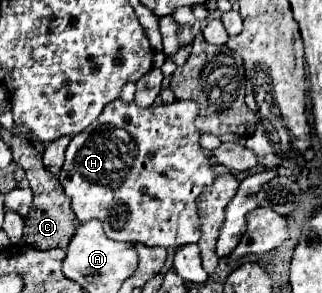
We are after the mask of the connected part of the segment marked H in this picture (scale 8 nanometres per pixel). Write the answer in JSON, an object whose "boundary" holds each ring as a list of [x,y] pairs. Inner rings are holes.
{"boundary":[[[121,100],[107,104],[99,120],[89,130],[73,136],[59,174],[59,182],[71,198],[71,208],[77,220],[101,220],[105,234],[119,242],[141,242],[163,248],[197,242],[201,224],[195,200],[203,192],[203,186],[209,186],[215,180],[209,156],[205,156],[199,146],[201,132],[193,124],[197,112],[199,106],[191,100],[177,100],[173,104],[149,108],[137,108],[133,102],[123,104]]]}

